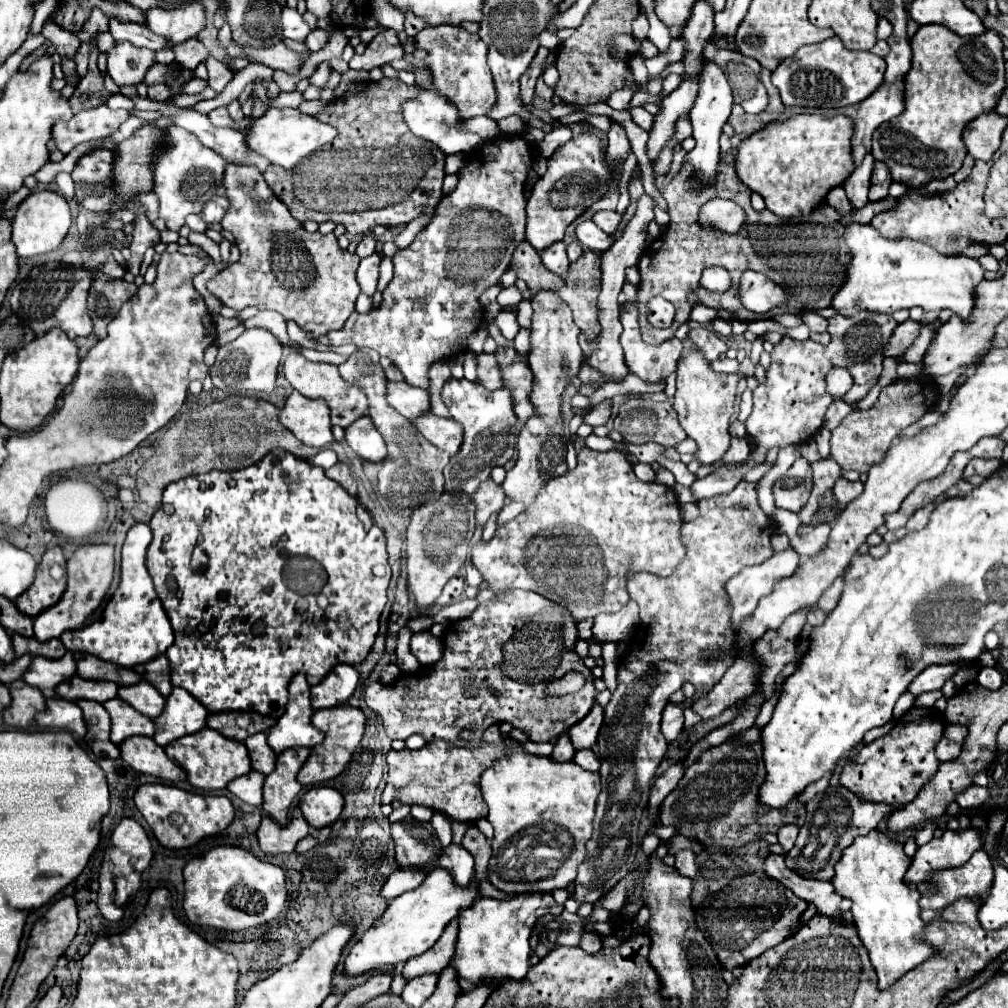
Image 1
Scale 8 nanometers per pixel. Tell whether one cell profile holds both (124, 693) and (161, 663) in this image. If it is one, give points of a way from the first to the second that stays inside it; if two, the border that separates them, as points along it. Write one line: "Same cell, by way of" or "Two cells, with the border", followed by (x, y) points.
Two cells, with the border (143, 679), (146, 679), (147, 683), (153, 684), (154, 688), (157, 688), (158, 692), (162, 694), (162, 696), (164, 696), (164, 698), (166, 699)

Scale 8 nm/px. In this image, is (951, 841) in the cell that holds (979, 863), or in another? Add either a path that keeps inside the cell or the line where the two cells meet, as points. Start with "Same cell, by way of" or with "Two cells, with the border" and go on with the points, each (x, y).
Two cells, with the border (916, 886), (921, 881), (925, 881), (933, 871), (963, 866), (967, 861), (970, 861), (974, 852), (982, 849)

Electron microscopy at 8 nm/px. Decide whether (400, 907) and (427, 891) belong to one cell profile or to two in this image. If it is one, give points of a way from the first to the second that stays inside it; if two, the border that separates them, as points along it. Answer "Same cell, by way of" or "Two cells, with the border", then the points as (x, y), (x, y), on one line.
Same cell, by way of (414, 897)

